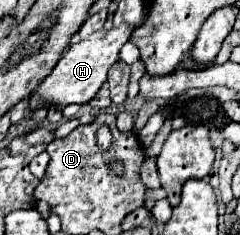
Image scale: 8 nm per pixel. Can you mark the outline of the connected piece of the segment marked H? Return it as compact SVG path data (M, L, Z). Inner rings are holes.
M119 25L109 31L101 29L91 37L87 37L85 41L71 45L63 53L59 63L53 67L51 75L33 93L31 109L37 109L41 105L57 105L59 109L63 109L69 103L79 103L79 105L89 103L95 97L97 89L107 81L107 71L111 69L113 63L119 61L119 51L129 41L133 31L135 31L135 25Z

